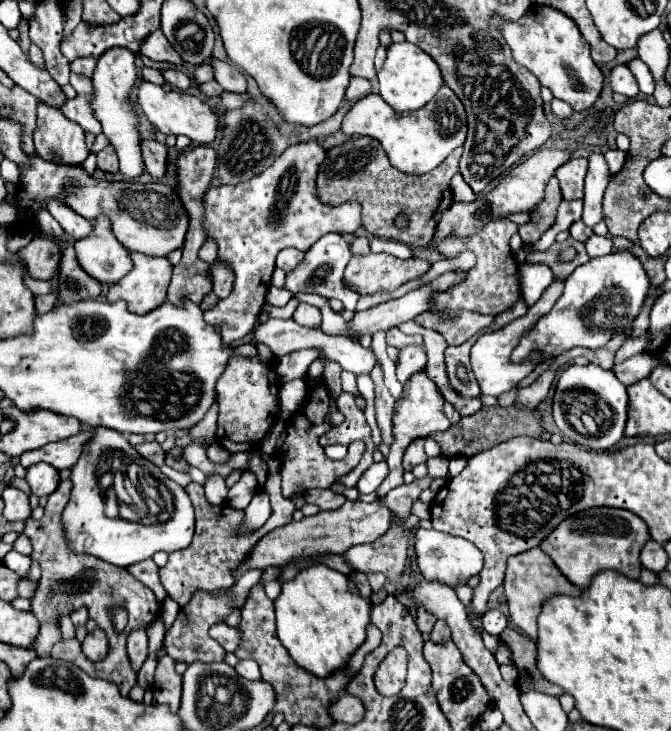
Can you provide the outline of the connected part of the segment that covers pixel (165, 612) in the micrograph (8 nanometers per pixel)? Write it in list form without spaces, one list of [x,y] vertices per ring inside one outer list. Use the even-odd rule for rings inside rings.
[[[166,598],[166,600],[164,600],[164,604],[162,604],[162,614],[160,614],[160,616],[162,616],[166,628],[170,628],[170,624],[174,622],[178,610],[180,610],[180,606],[178,606],[172,598]]]

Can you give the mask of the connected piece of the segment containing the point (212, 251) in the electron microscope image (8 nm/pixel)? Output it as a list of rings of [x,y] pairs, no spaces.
[[[209,238],[204,242],[204,246],[200,248],[198,256],[204,262],[214,262],[218,258],[218,244],[214,239]]]

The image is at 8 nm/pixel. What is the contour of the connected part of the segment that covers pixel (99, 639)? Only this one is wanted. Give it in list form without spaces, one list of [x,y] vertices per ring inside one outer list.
[[[94,630],[92,634],[86,634],[84,642],[82,642],[82,652],[84,656],[88,656],[88,660],[98,662],[106,656],[108,652],[108,640],[106,634],[102,630]]]

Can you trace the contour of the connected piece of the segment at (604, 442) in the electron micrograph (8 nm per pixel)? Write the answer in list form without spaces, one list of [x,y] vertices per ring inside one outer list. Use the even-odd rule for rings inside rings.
[[[570,364],[570,366],[566,366],[566,368],[562,370],[562,374],[558,376],[558,384],[556,384],[556,392],[554,392],[554,406],[552,406],[552,410],[554,410],[554,422],[556,422],[556,426],[560,428],[562,436],[570,438],[570,440],[576,442],[576,444],[584,444],[584,446],[588,446],[588,448],[592,448],[592,450],[608,450],[608,448],[612,448],[612,446],[622,438],[622,434],[624,434],[624,426],[626,426],[626,406],[628,406],[626,388],[624,388],[624,384],[614,376],[612,370],[602,370],[602,368],[596,366],[596,364],[586,364],[586,366]],[[570,394],[576,396],[576,398],[580,398],[580,394],[592,398],[590,402],[594,402],[594,408],[598,410],[598,418],[604,416],[602,420],[604,420],[604,432],[606,432],[606,434],[602,432],[602,434],[598,434],[598,436],[582,436],[582,434],[578,434],[578,432],[570,426],[570,422],[564,418],[564,412],[570,408]]]

